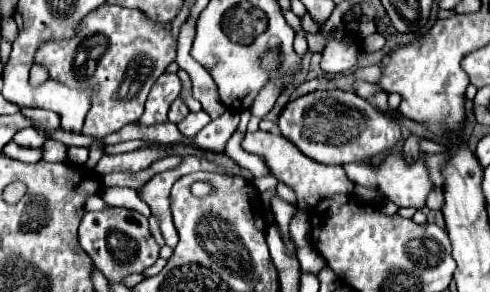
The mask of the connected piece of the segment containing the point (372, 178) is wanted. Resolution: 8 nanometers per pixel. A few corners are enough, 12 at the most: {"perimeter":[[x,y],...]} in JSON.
{"perimeter":[[394,149],[378,165],[346,165],[352,183],[398,207],[422,209],[432,191],[420,151]]}

